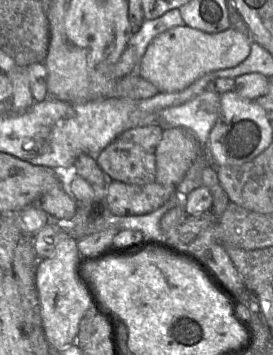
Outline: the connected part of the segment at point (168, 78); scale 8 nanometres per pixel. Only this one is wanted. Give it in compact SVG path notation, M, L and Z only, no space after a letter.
M187 25L171 28L153 39L139 60L135 73L152 83L160 93L179 92L207 73L232 68L250 54L252 40L234 28L207 33Z

